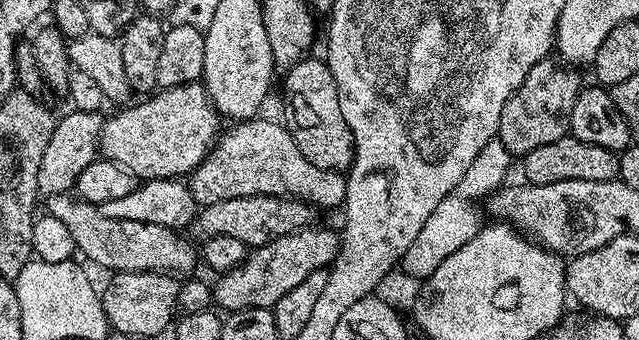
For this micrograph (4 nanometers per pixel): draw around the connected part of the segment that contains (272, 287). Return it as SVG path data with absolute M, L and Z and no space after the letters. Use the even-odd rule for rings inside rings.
M308 226L296 228L293 234L273 238L259 248L251 248L247 256L233 270L216 275L213 280L213 300L224 313L254 308L275 307L275 303L293 286L305 282L313 270L324 270L335 261L340 237L327 228Z

